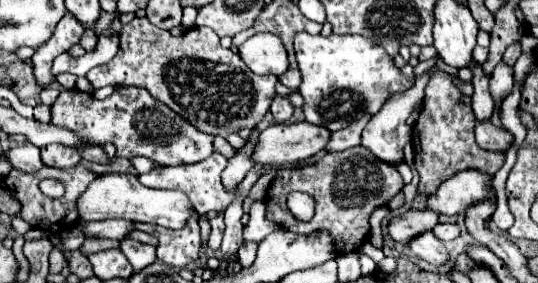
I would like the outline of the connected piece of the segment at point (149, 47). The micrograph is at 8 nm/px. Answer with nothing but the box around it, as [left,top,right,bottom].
[86,17,278,137]

